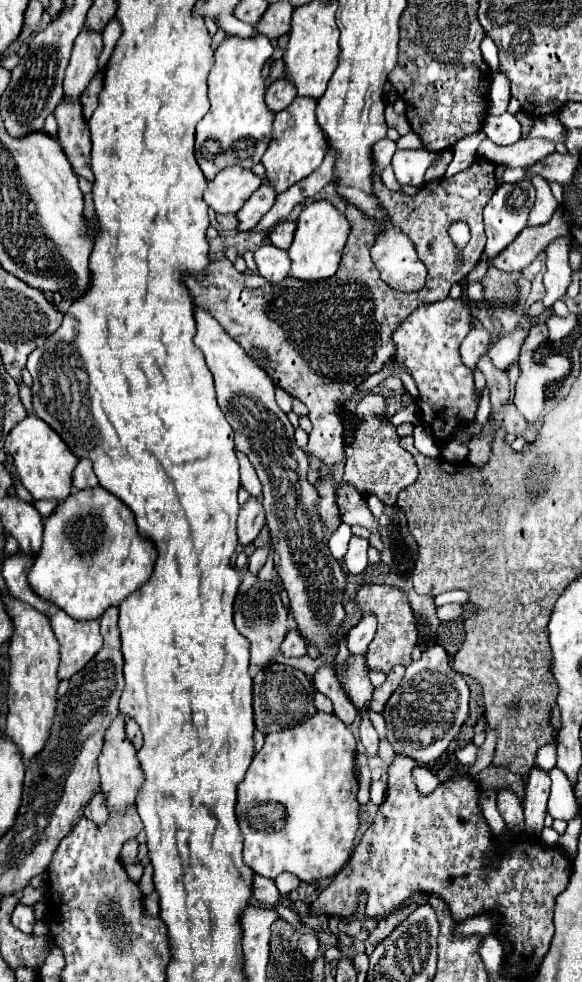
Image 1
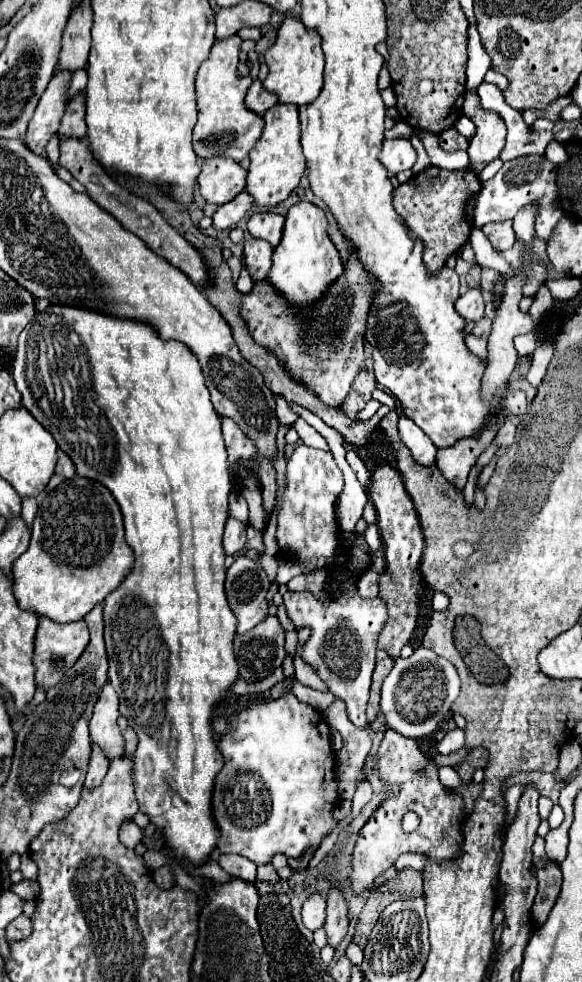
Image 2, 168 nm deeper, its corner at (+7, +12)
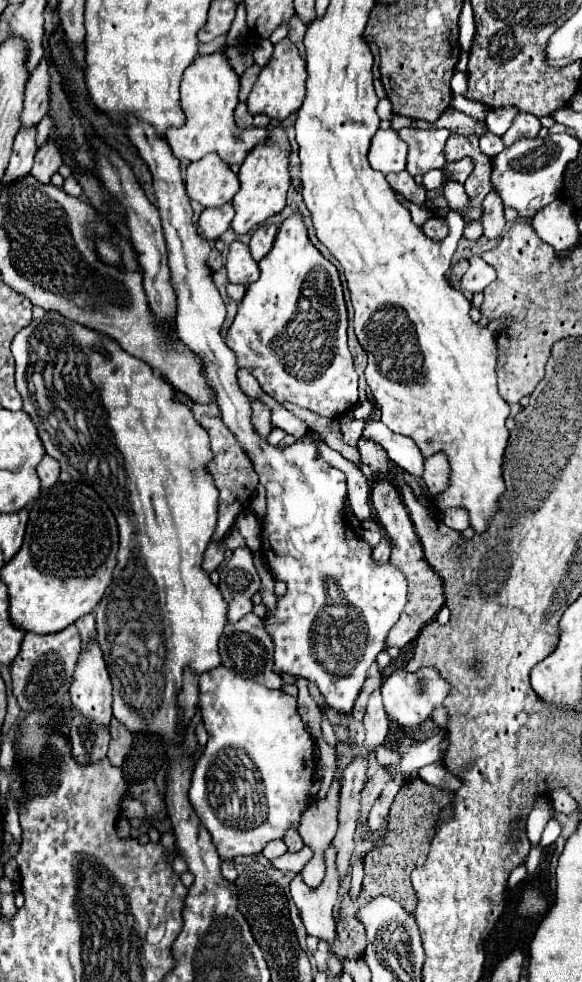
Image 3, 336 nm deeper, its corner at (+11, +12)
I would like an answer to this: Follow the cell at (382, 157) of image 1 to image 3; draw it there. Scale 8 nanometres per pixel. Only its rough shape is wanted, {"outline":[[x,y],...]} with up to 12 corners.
{"outline":[[407,127],[411,177],[443,167],[449,129]]}

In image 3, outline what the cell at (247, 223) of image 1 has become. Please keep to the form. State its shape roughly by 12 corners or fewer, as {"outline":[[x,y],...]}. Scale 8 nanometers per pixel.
{"outline":[[231,203],[205,209],[199,217],[203,237],[219,239],[229,229]]}

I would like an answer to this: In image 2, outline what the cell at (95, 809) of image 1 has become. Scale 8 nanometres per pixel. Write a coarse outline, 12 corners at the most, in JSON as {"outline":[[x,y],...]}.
{"outline":[[93,745],[85,789],[99,787],[109,769],[107,757]]}

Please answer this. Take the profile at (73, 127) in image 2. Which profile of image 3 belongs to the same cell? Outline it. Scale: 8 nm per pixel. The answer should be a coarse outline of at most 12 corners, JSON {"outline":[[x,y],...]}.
{"outline":[[53,141],[37,153],[31,175],[49,183],[61,167],[61,153]]}

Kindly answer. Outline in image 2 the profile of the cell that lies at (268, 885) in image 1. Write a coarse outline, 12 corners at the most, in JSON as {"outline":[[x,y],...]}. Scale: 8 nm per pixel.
{"outline":[[219,855],[219,865],[237,879],[255,881],[257,865],[243,855]]}

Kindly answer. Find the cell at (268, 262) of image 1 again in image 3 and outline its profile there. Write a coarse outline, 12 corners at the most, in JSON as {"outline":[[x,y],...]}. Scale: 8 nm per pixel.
{"outline":[[233,241],[227,279],[251,285],[259,277],[249,247]]}

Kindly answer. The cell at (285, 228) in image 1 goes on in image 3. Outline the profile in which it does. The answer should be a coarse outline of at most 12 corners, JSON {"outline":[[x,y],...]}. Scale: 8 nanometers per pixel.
{"outline":[[261,225],[249,243],[255,261],[273,247],[277,227]]}

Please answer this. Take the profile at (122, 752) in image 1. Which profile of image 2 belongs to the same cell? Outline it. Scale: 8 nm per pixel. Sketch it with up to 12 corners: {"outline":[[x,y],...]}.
{"outline":[[107,683],[89,721],[91,741],[109,755],[125,755],[117,727],[119,697]]}

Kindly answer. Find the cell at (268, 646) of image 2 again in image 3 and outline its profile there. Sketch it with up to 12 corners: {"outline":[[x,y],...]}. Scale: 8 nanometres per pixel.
{"outline":[[249,613],[219,639],[225,667],[281,689],[271,671],[273,641]]}

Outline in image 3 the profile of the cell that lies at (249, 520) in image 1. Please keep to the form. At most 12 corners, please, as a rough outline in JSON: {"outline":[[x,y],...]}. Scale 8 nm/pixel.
{"outline":[[213,541],[203,555],[201,567],[215,571],[225,557],[225,545]]}

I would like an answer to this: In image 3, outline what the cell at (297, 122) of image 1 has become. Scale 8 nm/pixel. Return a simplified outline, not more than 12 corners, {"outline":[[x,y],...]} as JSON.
{"outline":[[289,141],[257,145],[237,177],[231,229],[245,235],[283,211]]}

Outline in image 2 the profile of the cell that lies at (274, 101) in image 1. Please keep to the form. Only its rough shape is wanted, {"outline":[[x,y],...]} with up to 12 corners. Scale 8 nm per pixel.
{"outline":[[263,83],[249,87],[245,105],[263,115],[277,103],[277,95],[267,93]]}

